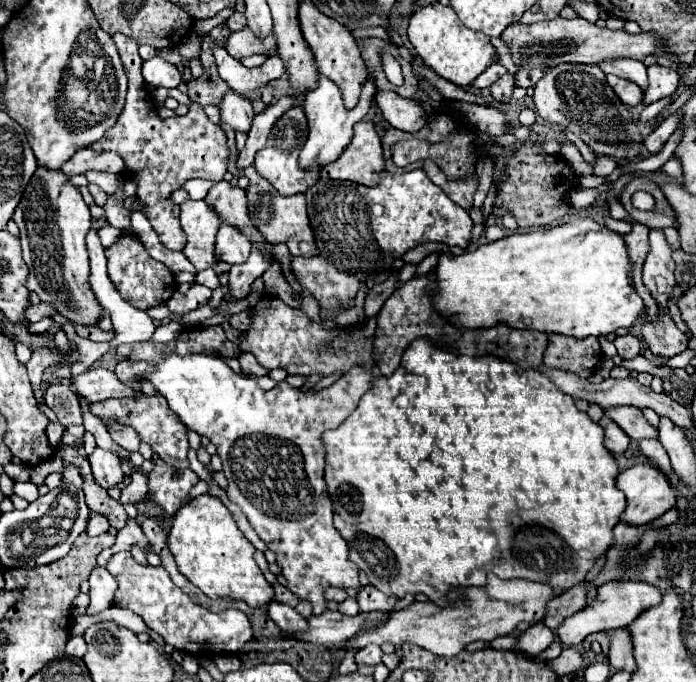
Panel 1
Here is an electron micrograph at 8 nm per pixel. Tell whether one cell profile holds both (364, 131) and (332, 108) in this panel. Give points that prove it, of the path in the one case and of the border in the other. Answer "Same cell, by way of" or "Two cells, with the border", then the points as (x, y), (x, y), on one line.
Two cells, with the border (319, 172), (328, 163), (333, 163), (336, 159), (340, 158), (344, 149), (352, 142), (356, 123), (367, 118)

